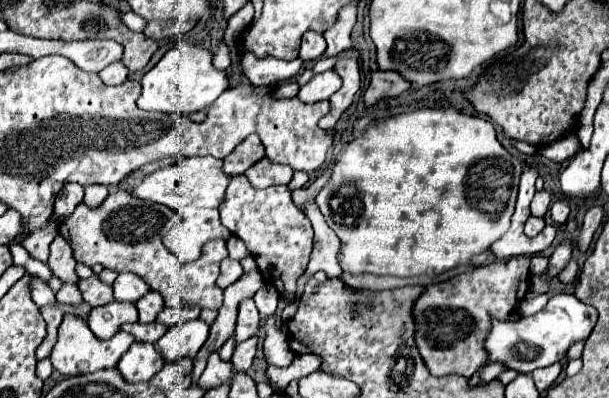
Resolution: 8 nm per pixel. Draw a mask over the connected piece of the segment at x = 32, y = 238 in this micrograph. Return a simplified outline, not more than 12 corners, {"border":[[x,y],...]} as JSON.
{"border":[[49,222],[21,244],[33,258],[45,262],[57,226]]}

